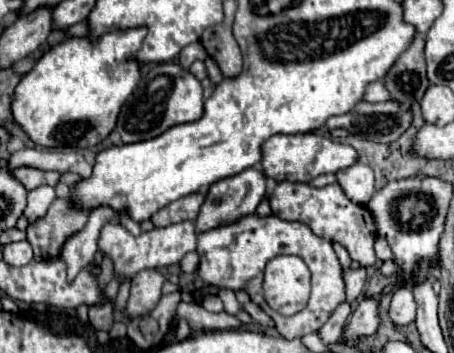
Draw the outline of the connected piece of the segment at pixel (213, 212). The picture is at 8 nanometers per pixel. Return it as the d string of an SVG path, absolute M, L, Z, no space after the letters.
M251 167L245 173L237 173L233 177L227 177L227 179L213 183L205 195L203 205L201 205L199 217L195 221L195 231L205 233L205 231L211 231L215 227L221 227L221 225L235 223L241 217L255 213L255 209L263 197L265 197L265 175L257 167Z

